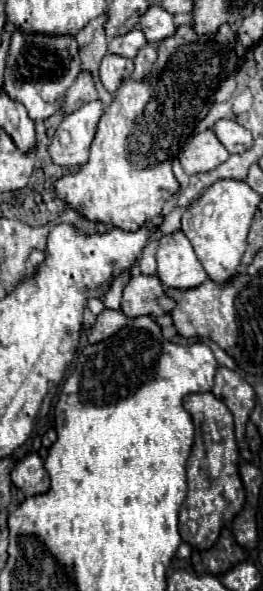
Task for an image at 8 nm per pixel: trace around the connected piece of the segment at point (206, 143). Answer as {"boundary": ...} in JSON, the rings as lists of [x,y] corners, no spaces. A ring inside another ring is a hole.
{"boundary":[[[206,129],[192,137],[192,141],[180,153],[180,163],[188,175],[196,175],[196,173],[212,171],[222,161],[226,161],[228,155],[230,153],[218,141],[216,133],[212,129]]]}

